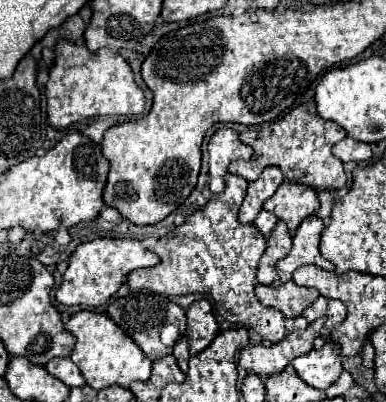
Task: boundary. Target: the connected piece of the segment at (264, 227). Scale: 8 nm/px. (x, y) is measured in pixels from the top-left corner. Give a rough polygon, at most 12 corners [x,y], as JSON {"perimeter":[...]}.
{"perimeter":[[262,210],[254,226],[268,236],[278,218]]}

